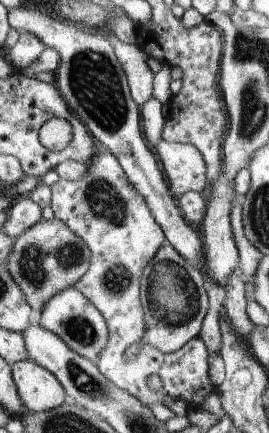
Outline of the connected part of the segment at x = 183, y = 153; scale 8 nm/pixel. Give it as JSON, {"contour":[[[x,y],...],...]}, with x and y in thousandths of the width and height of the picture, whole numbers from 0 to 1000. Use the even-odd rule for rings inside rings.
{"contour":[[[606,319],[580,342],[654,453],[673,455],[699,441],[758,448],[777,425],[770,374],[729,335],[625,328]]]}

